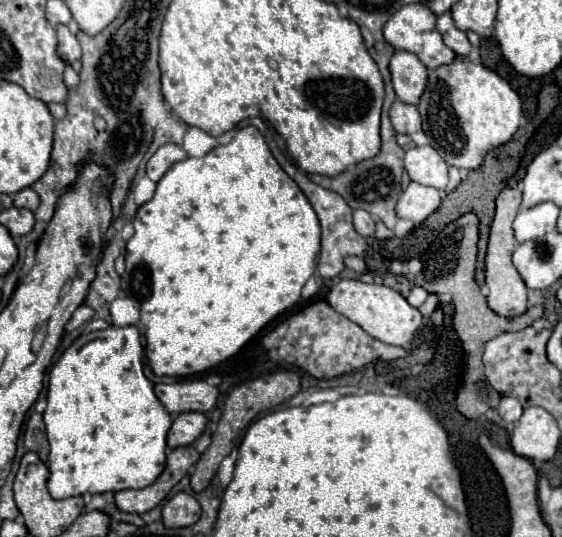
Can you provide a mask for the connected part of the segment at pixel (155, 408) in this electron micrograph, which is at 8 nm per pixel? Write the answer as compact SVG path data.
M111 326L107 330L101 330L101 332L89 332L87 336L85 334L79 336L63 352L63 356L57 360L57 364L53 364L50 368L47 408L43 412L43 420L45 420L45 428L47 428L47 440L49 446L51 446L48 461L46 462L49 469L47 488L49 488L49 494L53 498L61 500L61 498L71 498L71 496L81 496L85 492L89 492L89 494L103 494L103 492L119 492L119 490L127 490L127 488L147 488L163 472L163 466L165 466L165 446L167 446L165 438L167 438L167 432L169 432L173 420L169 412L163 408L163 404L157 400L157 396L153 392L153 384L145 378L143 366L141 366L141 356L143 356L143 346L141 346L139 330L135 326L125 326L125 328Z

